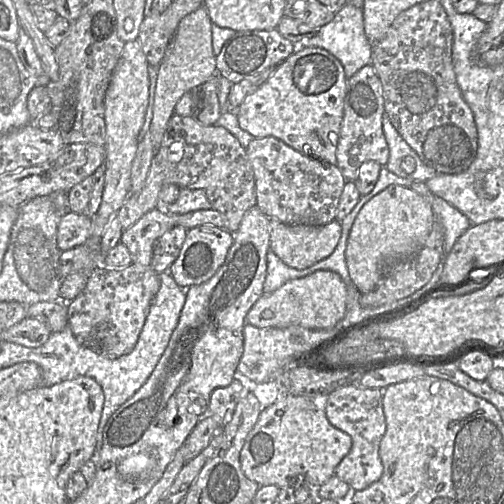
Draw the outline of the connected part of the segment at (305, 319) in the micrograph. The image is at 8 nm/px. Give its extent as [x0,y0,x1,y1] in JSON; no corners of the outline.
[246,270,347,329]

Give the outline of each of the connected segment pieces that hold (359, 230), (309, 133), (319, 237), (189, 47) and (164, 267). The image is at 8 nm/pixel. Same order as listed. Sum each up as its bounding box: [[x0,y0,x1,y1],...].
[[345,185,433,293],[240,46,346,165],[270,217,342,269],[148,5,217,152],[151,226,187,273]]

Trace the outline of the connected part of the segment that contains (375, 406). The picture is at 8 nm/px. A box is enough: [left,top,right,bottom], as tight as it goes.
[325,383,386,491]

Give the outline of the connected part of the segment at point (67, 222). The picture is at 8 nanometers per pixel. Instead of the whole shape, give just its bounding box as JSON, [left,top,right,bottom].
[57,211,92,251]

